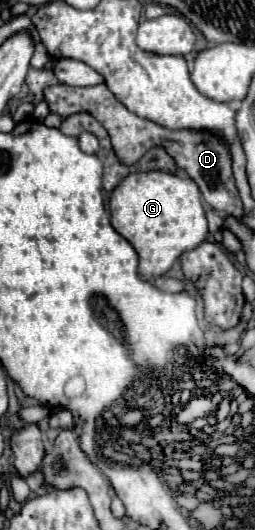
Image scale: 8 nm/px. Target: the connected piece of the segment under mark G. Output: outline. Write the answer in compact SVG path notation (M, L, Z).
M158 170L134 172L114 188L110 196L110 222L138 252L138 274L142 280L164 276L184 252L196 248L208 236L208 222L194 180Z

